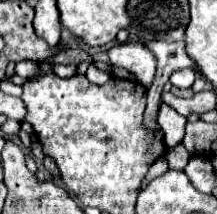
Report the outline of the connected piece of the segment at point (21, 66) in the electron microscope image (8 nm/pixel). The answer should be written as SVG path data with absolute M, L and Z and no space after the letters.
M20 61L20 63L16 63L16 75L20 75L20 77L38 75L38 69L42 71L40 63L32 63L32 61Z

